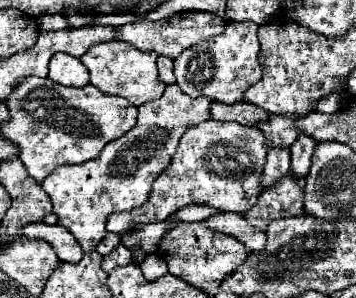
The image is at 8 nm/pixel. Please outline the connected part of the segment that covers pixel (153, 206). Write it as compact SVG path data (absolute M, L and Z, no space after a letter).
M206 120L186 130L180 138L178 150L170 160L170 166L154 180L152 192L146 204L128 212L114 212L108 218L106 230L114 234L132 232L140 224L164 222L172 212L202 202L220 212L244 214L260 196L262 168L266 160L266 138L258 128L238 122Z

